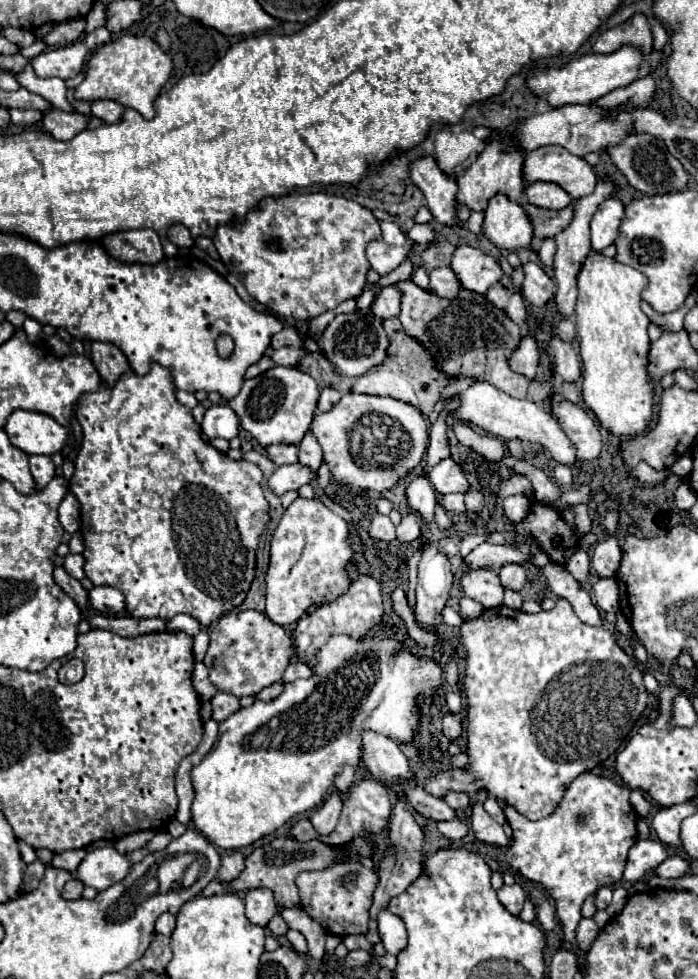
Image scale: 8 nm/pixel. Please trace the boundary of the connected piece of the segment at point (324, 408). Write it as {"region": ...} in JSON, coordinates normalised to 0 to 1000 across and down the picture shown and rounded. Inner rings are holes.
{"region":[[[464,396],[458,407],[456,407],[456,419],[458,421],[470,421],[481,411],[487,409],[487,400],[479,396]]]}

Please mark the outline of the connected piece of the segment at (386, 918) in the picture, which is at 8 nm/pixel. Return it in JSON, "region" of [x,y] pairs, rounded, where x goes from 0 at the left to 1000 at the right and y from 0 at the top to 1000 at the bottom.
{"region":[[[544,930],[542,950],[544,950],[544,956],[576,956],[576,968],[579,968],[579,964],[585,964],[585,956],[579,952],[579,942],[556,930]]]}

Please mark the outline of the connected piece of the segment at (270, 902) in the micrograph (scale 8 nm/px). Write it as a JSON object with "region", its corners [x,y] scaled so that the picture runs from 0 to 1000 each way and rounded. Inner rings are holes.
{"region":[[[384,907],[355,909],[350,921],[352,921],[352,936],[367,946],[378,948],[387,942],[387,938],[398,934],[393,911]]]}

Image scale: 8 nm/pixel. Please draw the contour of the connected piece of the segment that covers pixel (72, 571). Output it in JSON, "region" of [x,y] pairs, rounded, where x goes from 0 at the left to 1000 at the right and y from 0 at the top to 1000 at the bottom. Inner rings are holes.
{"region":[[[97,566],[92,570],[92,580],[100,588],[106,588],[109,592],[117,592],[120,586],[120,568],[117,566]]]}

